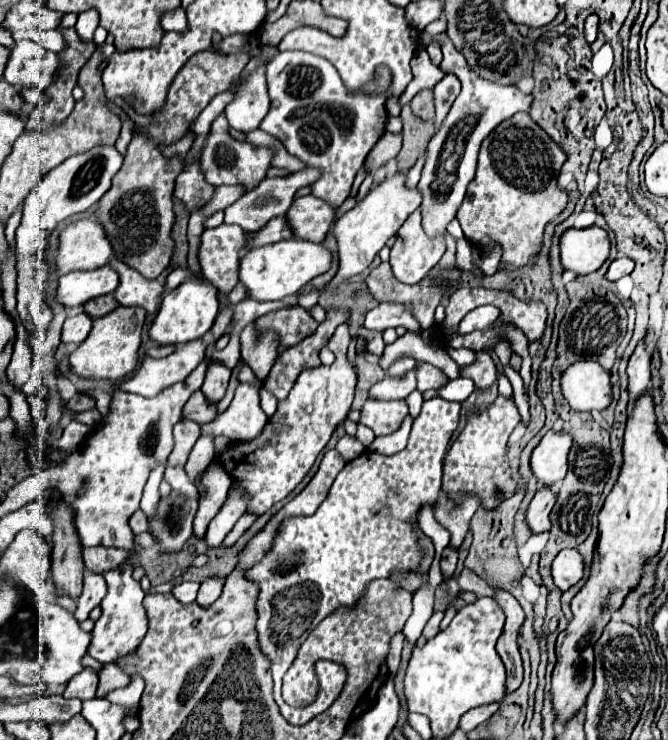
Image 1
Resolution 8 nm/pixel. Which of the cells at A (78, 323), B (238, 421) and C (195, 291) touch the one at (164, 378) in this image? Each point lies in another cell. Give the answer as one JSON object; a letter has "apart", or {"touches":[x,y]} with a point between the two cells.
{"A":"apart","B":"apart","C":{"touches":[187,341]}}

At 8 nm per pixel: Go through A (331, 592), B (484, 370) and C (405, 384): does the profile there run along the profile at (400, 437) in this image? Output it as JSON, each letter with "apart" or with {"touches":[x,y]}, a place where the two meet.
{"A":{"touches":[397,451]},"B":"apart","C":"apart"}

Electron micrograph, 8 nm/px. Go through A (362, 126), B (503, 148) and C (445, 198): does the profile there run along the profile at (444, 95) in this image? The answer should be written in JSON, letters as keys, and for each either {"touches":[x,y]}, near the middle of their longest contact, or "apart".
{"A":"apart","B":"apart","C":{"touches":[455,99]}}

